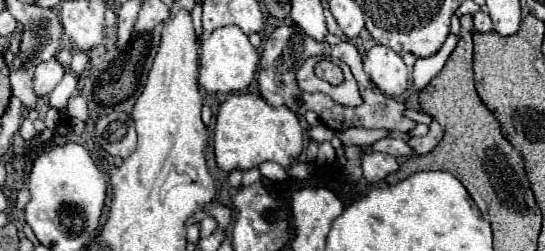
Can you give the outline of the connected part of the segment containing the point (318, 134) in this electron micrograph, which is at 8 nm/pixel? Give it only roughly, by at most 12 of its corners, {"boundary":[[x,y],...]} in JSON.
{"boundary":[[323,124],[313,126],[309,136],[313,142],[325,142],[335,132]]}

